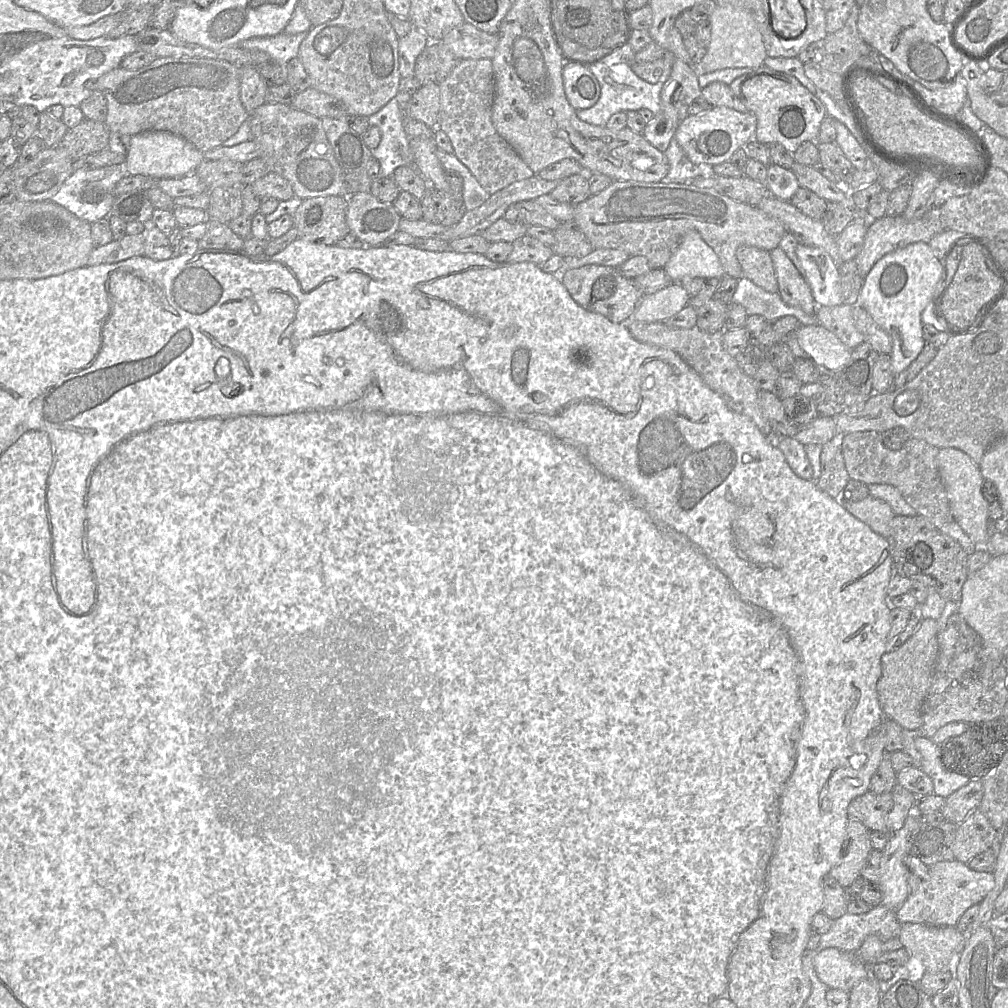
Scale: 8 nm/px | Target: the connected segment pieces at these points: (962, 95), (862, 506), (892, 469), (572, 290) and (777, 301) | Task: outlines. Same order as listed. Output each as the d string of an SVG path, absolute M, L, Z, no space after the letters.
M960 73L947 86L937 90L929 90L916 81L907 77L906 79L912 82L914 87L928 104L934 106L943 113L956 115L967 101L966 81Z
M871 495L861 501L843 502L843 505L855 518L888 540L893 558L894 541L891 536L890 521L895 514L891 507L885 501Z
M876 431L853 432L840 438L845 467L850 479L866 485L894 486L918 515L927 518L941 532L958 542L967 555L975 553L975 544L961 529L950 511L947 493L936 465L939 448L911 437L901 449L890 450L884 445L881 433Z
M591 264L574 269L564 269L560 273L560 279L578 305L606 317L614 324L627 323L633 319L634 310L643 297L633 279L625 277L618 267Z
M745 277L738 279L732 302L742 305L748 316L761 315L769 322L785 316L794 316L800 325L818 324L816 313L809 315L799 308L786 304L778 292L768 292Z

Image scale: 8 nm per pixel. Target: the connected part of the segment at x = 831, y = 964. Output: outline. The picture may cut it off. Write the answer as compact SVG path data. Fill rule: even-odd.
M825 948L814 958L814 968L818 978L830 989L846 992L868 978L868 966L853 953L845 953L837 948Z

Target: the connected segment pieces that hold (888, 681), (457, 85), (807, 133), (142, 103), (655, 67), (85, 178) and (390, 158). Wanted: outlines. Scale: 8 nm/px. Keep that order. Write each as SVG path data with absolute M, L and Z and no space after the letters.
M921 619L905 644L889 650L881 658L882 675L877 683L879 703L885 715L902 729L920 730L922 727L922 705L933 680L939 633L936 620Z
M462 59L439 84L440 112L437 129L449 137L454 155L469 169L490 194L535 175L514 148L496 131L492 123L495 99L491 59Z
M761 65L730 83L733 93L757 119L754 140L780 144L794 153L805 141L816 141L820 125L827 117L824 104L795 77Z
M157 57L152 63L137 70L127 70L123 67L117 67L96 80L96 89L101 91L107 100L107 116L105 125L112 132L128 134L130 136L147 131L166 131L183 137L193 144L201 152L219 147L224 141L232 137L244 123L249 119L249 113L245 110L240 99L240 68L230 62L220 59L193 58L193 57Z
M651 41L636 52L631 68L634 73L646 82L665 83L670 77L675 55Z
M121 165L78 169L66 179L50 201L63 206L79 219L93 223L107 217L116 198L114 188L125 175Z
M398 96L392 98L376 113L368 116L370 126L377 126L381 132L379 145L372 150L372 157L380 163L380 178L390 178L396 168L412 165L412 152L409 147L409 136L404 130L402 113Z

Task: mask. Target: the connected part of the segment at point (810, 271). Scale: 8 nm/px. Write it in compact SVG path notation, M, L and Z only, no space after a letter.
M799 244L796 255L800 262L799 272L809 284L818 306L843 304L840 275L837 264L822 248Z

